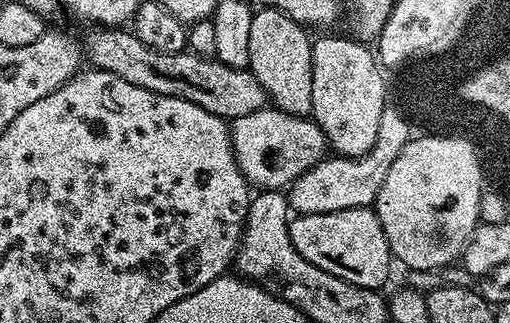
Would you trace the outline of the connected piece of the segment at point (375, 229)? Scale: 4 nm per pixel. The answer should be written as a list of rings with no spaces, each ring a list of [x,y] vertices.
[[[373,207],[336,210],[332,214],[295,215],[290,220],[292,246],[312,266],[352,282],[352,286],[381,289],[390,276],[392,253],[384,226]]]

